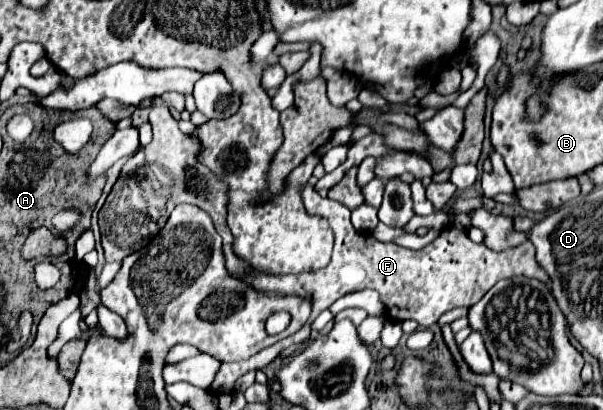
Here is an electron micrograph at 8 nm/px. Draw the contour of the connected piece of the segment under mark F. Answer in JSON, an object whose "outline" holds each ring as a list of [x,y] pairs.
{"outline":[[[305,184],[301,192],[303,204],[309,214],[319,214],[329,218],[329,224],[335,232],[335,248],[333,248],[333,260],[329,266],[315,270],[315,272],[301,272],[295,274],[293,280],[287,280],[287,286],[273,286],[273,290],[279,290],[283,294],[299,294],[299,296],[311,296],[313,300],[313,314],[311,320],[293,336],[279,340],[277,346],[271,346],[269,350],[263,350],[255,354],[249,360],[235,362],[235,364],[221,364],[221,370],[217,372],[215,382],[211,384],[211,392],[215,394],[227,394],[233,390],[233,382],[247,374],[249,370],[265,368],[269,362],[275,360],[285,348],[291,344],[305,342],[311,334],[311,322],[325,310],[329,308],[337,298],[357,292],[357,290],[377,290],[381,296],[381,302],[391,314],[391,320],[415,320],[421,328],[433,326],[441,314],[445,314],[451,308],[459,306],[473,306],[479,302],[489,288],[493,288],[499,280],[503,278],[513,278],[513,276],[527,276],[527,278],[537,278],[541,282],[547,282],[549,276],[547,272],[537,264],[535,260],[535,246],[527,240],[521,246],[503,250],[503,252],[493,252],[485,248],[485,244],[475,244],[467,236],[465,230],[455,228],[453,224],[445,226],[441,234],[427,244],[421,250],[409,250],[401,248],[393,242],[383,244],[375,240],[371,234],[359,234],[355,232],[351,220],[349,220],[349,208],[345,208],[339,202],[333,202],[329,198],[321,198],[311,184]]]}

